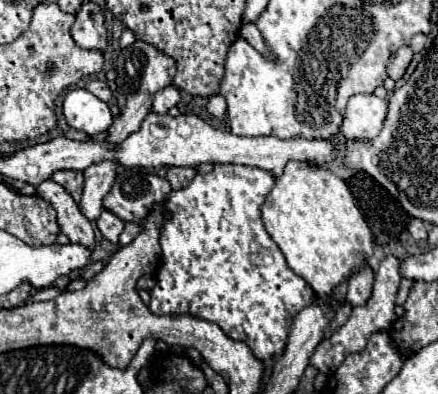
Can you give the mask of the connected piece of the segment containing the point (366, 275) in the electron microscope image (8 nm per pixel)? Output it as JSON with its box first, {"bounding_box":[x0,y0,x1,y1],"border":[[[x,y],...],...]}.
{"bounding_box":[346,267,374,307],"border":[[[364,267],[356,275],[352,275],[348,281],[346,303],[350,303],[352,307],[366,305],[366,301],[372,295],[372,283],[374,283],[374,275],[372,275],[372,269],[368,269],[368,267]]]}

